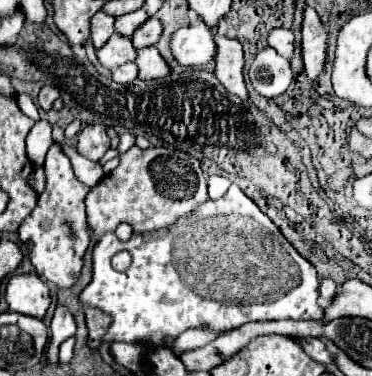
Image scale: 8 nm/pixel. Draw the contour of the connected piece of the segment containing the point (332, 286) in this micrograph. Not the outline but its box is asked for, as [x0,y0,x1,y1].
[319,278,337,308]

